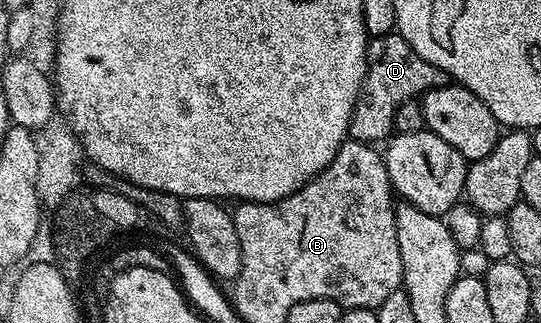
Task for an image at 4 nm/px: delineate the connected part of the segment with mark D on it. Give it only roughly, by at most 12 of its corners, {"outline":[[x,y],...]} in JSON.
{"outline":[[399,33],[369,38],[348,139],[379,144],[394,113],[448,75]]}

